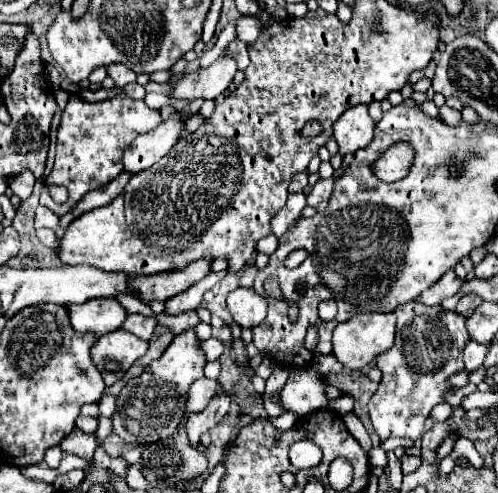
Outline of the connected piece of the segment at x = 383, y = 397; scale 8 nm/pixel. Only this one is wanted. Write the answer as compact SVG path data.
M416 301L396 307L394 313L398 317L396 341L392 349L376 359L376 365L382 371L382 381L368 403L372 425L382 441L388 437L422 437L430 409L436 403L442 403L444 395L450 391L448 377L464 371L462 351L470 341L466 317L456 311L444 311L438 305L428 307Z

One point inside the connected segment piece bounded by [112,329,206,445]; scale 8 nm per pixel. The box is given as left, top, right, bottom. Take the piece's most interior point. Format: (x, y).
(151, 409)

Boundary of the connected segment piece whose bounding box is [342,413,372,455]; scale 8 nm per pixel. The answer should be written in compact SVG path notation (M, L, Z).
M346 413L346 415L342 415L342 421L344 421L348 433L350 433L350 435L360 443L360 447L366 451L366 455L370 455L372 441L370 441L370 435L368 435L368 431L364 429L362 421L360 421L354 413Z

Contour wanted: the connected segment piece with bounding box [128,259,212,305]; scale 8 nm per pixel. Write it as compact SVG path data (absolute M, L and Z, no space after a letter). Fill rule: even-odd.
M198 259L182 271L178 269L160 275L138 275L128 281L128 289L134 291L138 299L146 305L152 301L168 301L170 297L186 291L202 277L206 277L210 271L210 263L210 259Z

